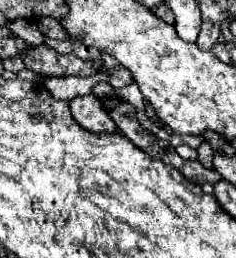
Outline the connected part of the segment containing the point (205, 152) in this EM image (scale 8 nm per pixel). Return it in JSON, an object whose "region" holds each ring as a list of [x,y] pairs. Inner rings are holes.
{"region":[[[202,141],[200,143],[200,147],[196,149],[198,151],[198,161],[208,169],[208,167],[212,167],[212,159],[214,159],[214,151],[212,151],[212,147],[210,147],[210,143],[206,143],[206,141]]]}

